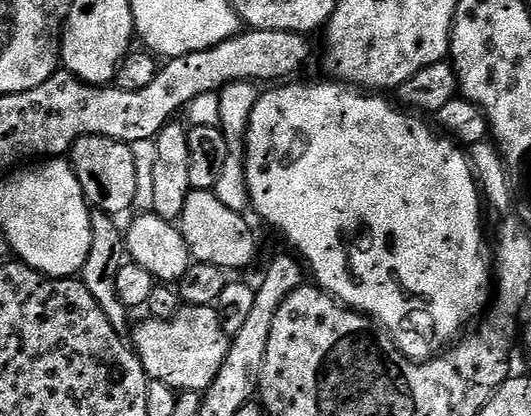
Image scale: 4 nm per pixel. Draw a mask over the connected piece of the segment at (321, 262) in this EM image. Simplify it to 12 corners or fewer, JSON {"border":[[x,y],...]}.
{"border":[[337,79],[267,88],[250,205],[428,361],[492,293],[467,150]]}

